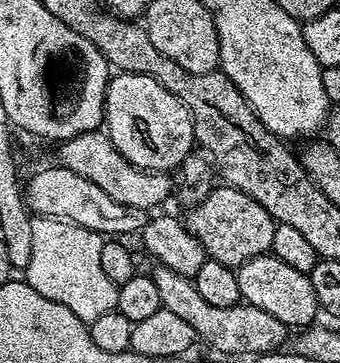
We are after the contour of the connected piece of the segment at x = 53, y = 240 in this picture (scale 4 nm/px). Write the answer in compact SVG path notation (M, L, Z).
M36 217L32 225L33 253L26 270L26 282L38 289L42 297L50 297L50 301L66 305L74 317L86 324L98 321L102 313L114 311L118 301L118 285L110 281L110 277L106 277L102 270L105 236L62 219Z

